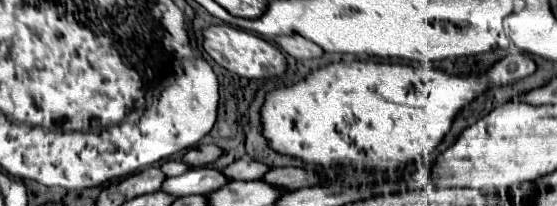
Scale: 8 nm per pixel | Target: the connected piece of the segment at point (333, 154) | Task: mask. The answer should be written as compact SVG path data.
M527 54L505 56L487 74L481 76L449 76L431 66L401 66L377 62L341 62L329 64L311 72L303 82L279 88L265 98L261 110L263 134L271 148L281 154L299 156L315 164L349 164L363 170L389 170L399 168L411 160L424 158L424 166L431 168L435 146L449 132L455 114L479 96L489 84L503 86L535 72L535 62Z

